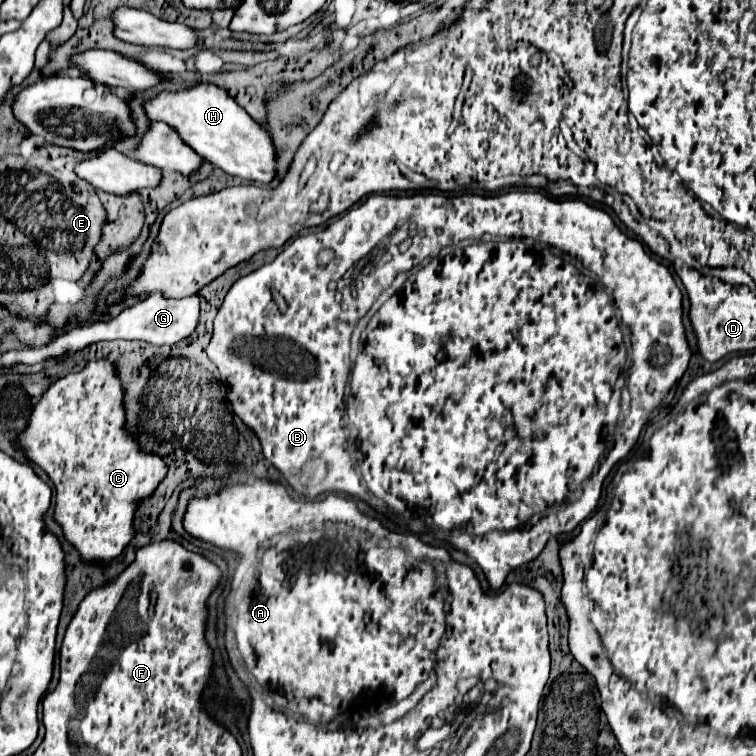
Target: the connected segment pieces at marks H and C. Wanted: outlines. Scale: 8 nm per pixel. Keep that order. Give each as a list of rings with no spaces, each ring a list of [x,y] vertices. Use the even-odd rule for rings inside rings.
[[[198,84],[182,92],[160,92],[156,98],[148,100],[144,108],[150,120],[162,120],[174,126],[188,146],[226,174],[240,176],[254,184],[270,184],[276,178],[278,154],[272,136],[244,108],[240,108],[226,90],[214,84]]]
[[[108,360],[88,362],[82,372],[66,374],[56,380],[36,404],[30,424],[20,434],[18,444],[26,450],[26,456],[52,478],[56,486],[56,520],[62,524],[64,536],[78,548],[84,560],[108,562],[124,550],[124,546],[134,538],[132,514],[138,500],[150,496],[166,474],[164,460],[140,452],[138,442],[124,432],[122,386],[112,362]]]

